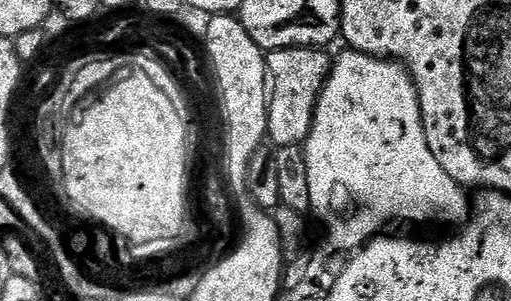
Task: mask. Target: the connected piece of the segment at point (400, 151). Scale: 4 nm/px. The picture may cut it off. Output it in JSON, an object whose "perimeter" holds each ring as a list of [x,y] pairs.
{"perimeter":[[[344,50],[340,57],[337,55],[332,66],[332,73],[328,75],[328,81],[324,83],[324,89],[320,91],[320,97],[316,103],[316,113],[312,119],[312,129],[302,147],[306,160],[306,171],[309,174],[309,192],[312,199],[312,208],[315,214],[317,212],[324,219],[323,227],[325,229],[335,229],[337,227],[335,216],[336,211],[340,208],[340,195],[343,192],[362,211],[376,212],[377,218],[384,224],[390,223],[391,220],[405,220],[408,224],[428,224],[431,220],[445,220],[446,223],[452,224],[455,220],[461,219],[460,221],[463,221],[469,215],[470,200],[468,204],[467,198],[462,196],[464,192],[461,185],[451,180],[442,170],[442,166],[438,166],[438,160],[434,158],[434,154],[430,154],[430,148],[426,142],[426,134],[422,126],[420,99],[416,93],[412,77],[409,76],[408,69],[404,65],[397,64],[394,60],[382,60],[379,56],[368,56],[365,52],[354,52],[351,50]]]}

